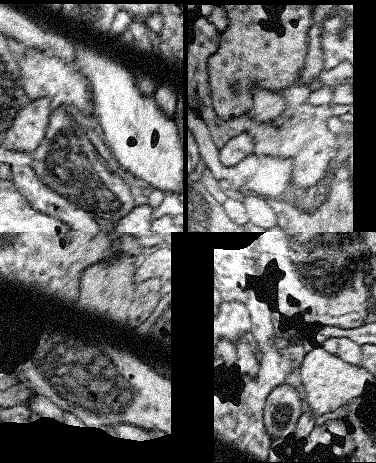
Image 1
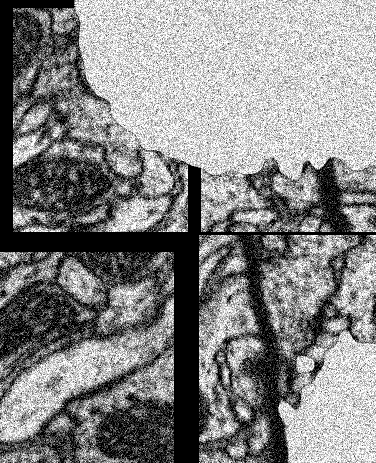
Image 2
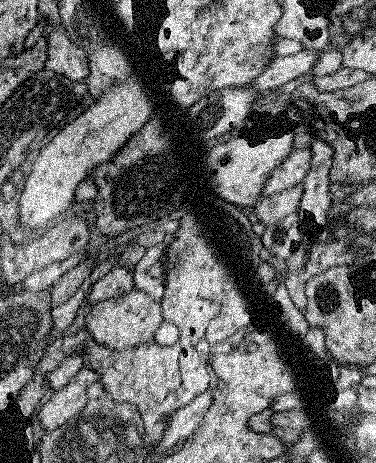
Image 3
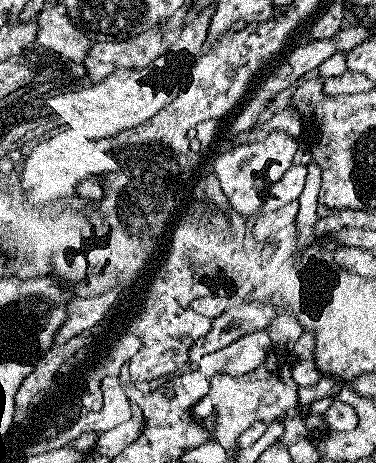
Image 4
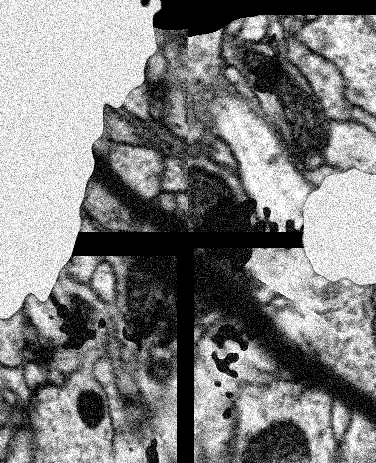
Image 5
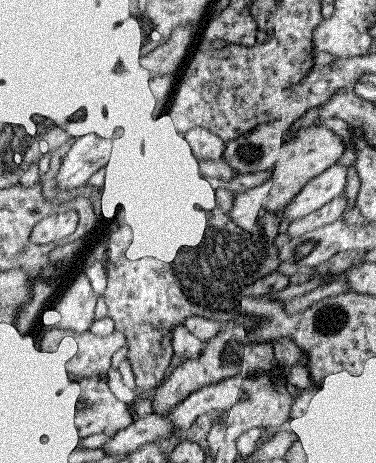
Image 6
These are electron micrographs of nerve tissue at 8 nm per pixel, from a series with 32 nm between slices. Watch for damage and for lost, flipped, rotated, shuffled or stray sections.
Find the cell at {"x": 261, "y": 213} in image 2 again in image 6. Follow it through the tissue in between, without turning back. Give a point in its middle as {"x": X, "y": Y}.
{"x": 193, "y": 455}

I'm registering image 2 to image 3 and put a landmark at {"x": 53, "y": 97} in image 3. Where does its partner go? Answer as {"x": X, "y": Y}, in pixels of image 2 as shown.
{"x": 54, "y": 315}

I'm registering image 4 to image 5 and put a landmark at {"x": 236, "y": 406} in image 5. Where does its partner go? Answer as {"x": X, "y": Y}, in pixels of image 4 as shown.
{"x": 335, "y": 208}

